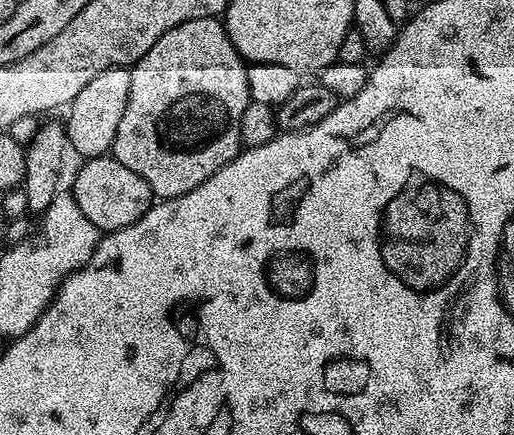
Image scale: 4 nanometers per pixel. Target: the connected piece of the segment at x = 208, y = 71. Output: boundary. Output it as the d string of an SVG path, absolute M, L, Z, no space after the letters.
M219 18L182 21L182 25L174 25L174 29L162 33L162 37L158 37L158 41L154 41L154 45L150 45L148 52L139 61L132 64L130 70L132 73L130 97L126 97L126 110L122 113L122 122L118 125L118 133L114 133L114 145L110 154L112 158L122 161L122 165L126 165L126 169L142 176L146 185L150 185L153 196L157 200L173 199L182 193L190 193L190 189L198 189L198 185L202 185L202 181L214 177L214 173L218 173L218 169L222 169L222 165L234 161L234 157L240 154L242 150L240 122L242 113L246 113L246 105L250 101L248 67L244 56L238 53L238 49L230 41L228 30L224 28L223 22Z

